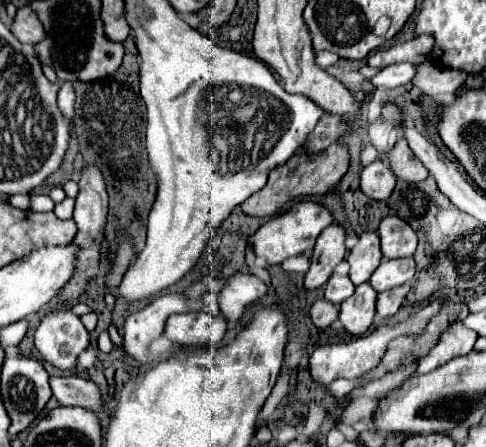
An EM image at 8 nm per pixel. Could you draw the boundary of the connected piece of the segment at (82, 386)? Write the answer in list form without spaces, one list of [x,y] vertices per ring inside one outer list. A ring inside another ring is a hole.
[[[51,376],[51,390],[61,406],[81,406],[99,412],[105,404],[103,396],[99,396],[99,390],[93,388],[93,382],[79,376],[75,378]]]

